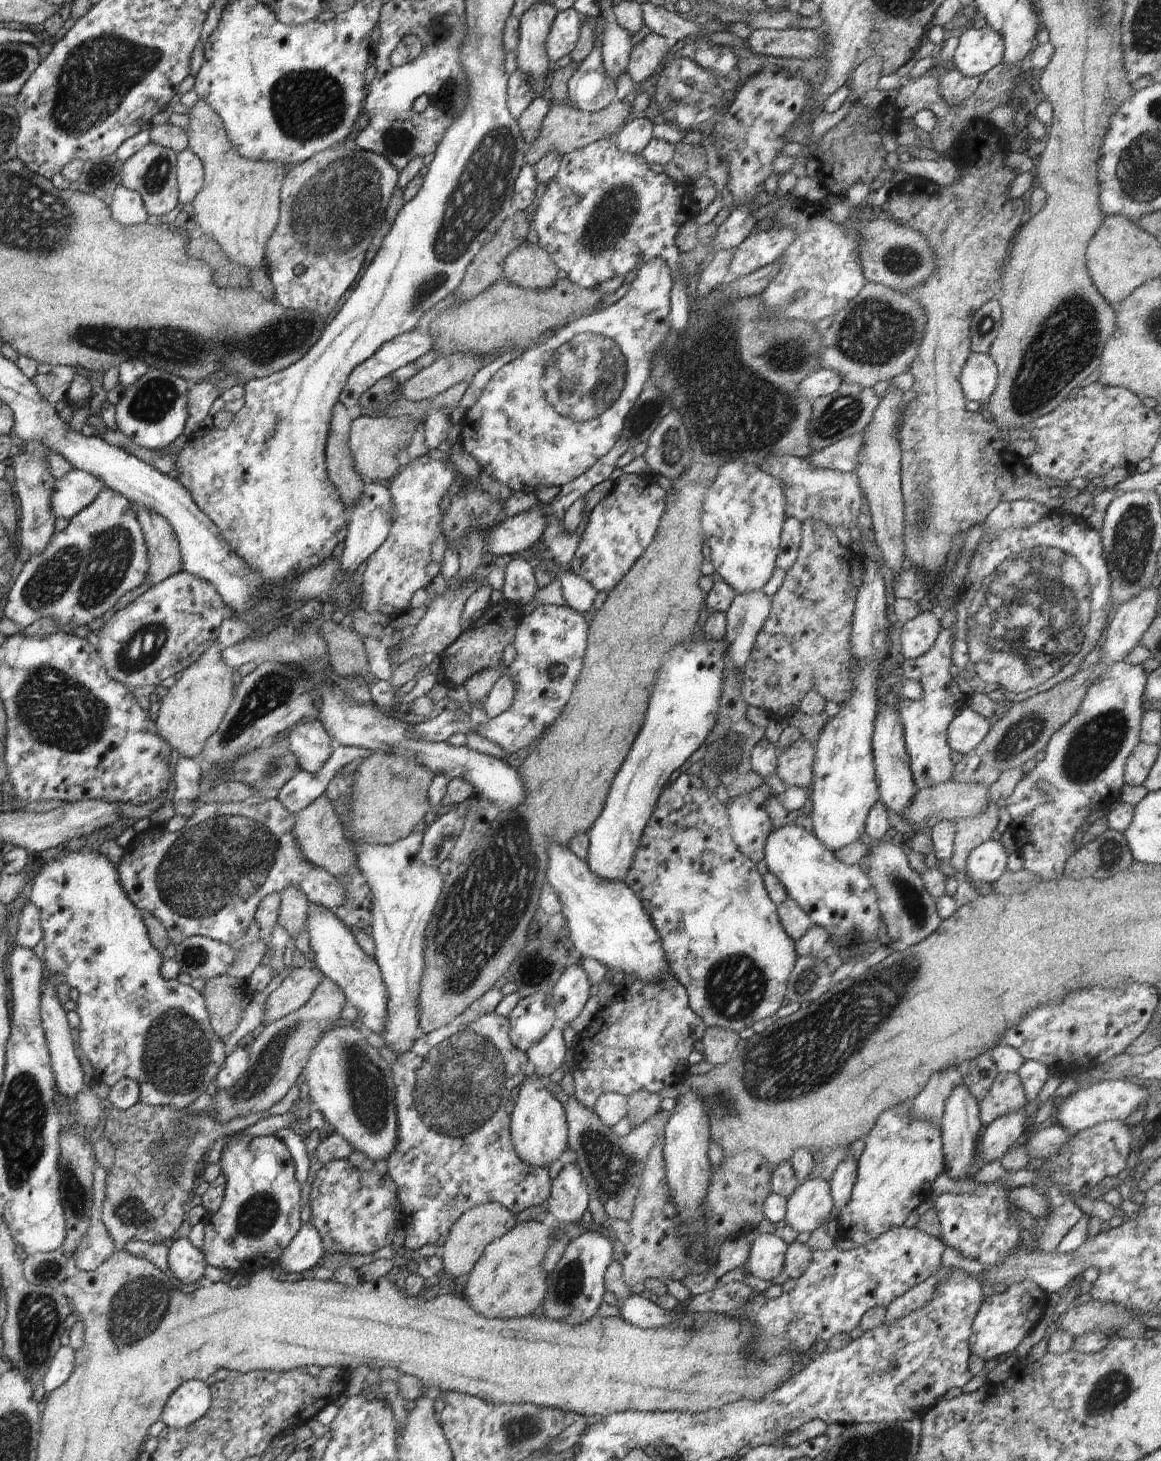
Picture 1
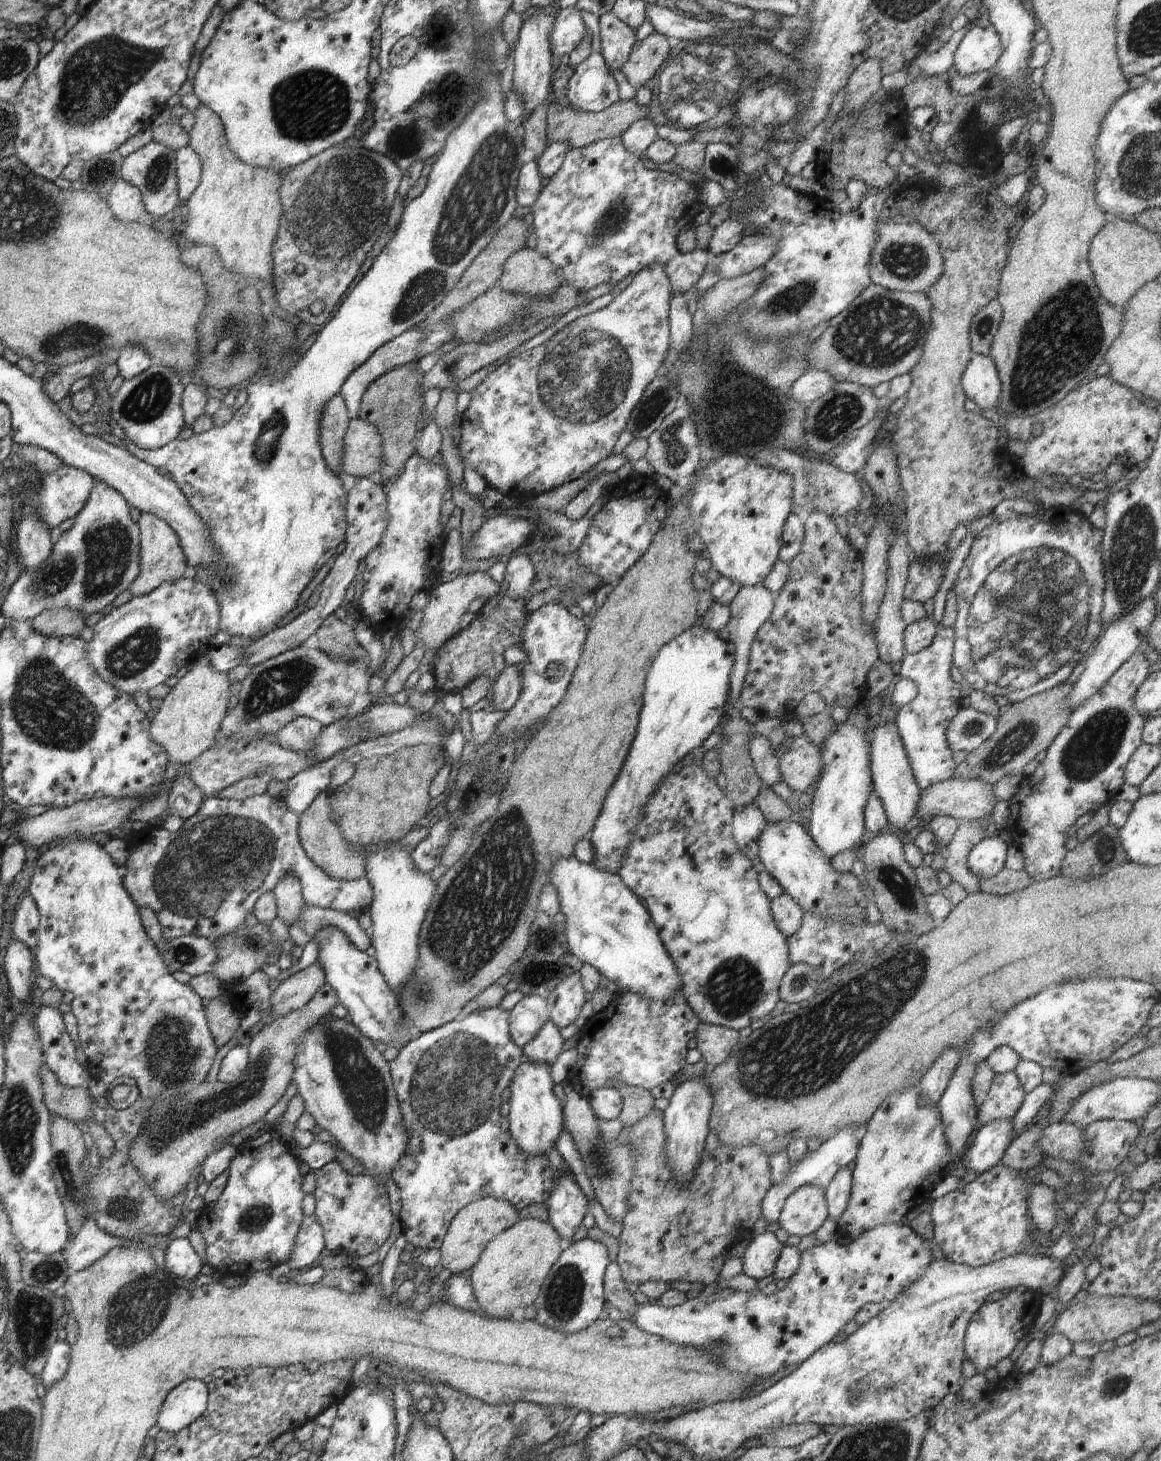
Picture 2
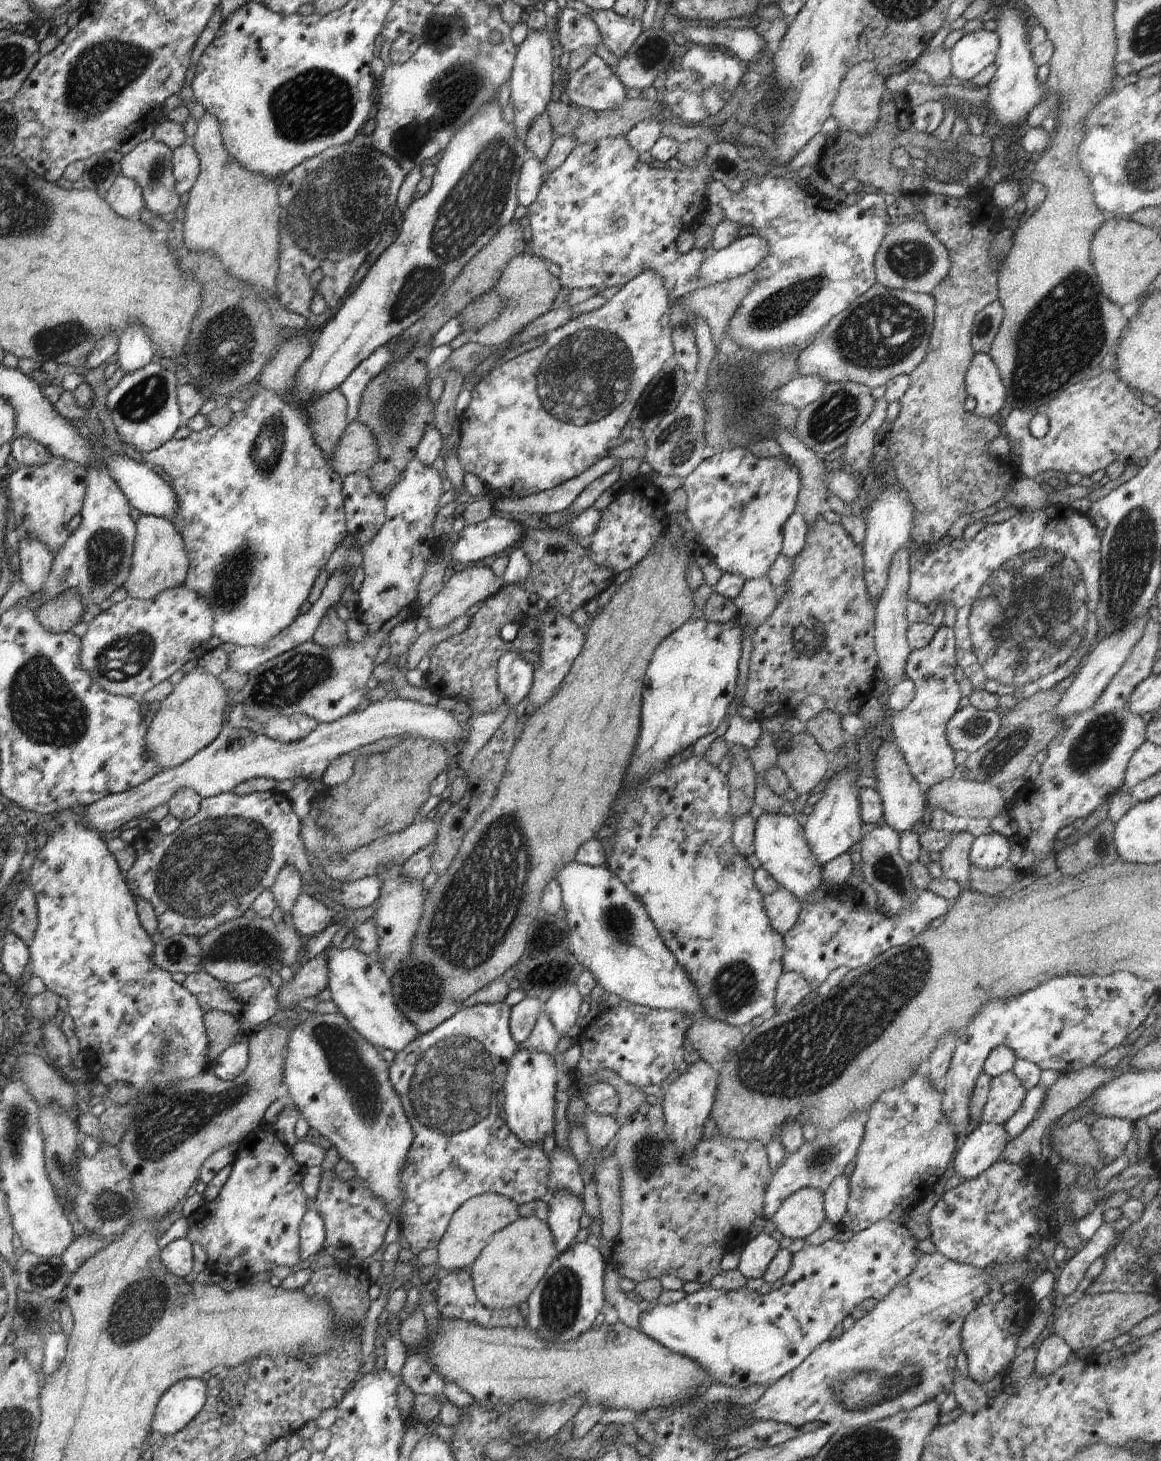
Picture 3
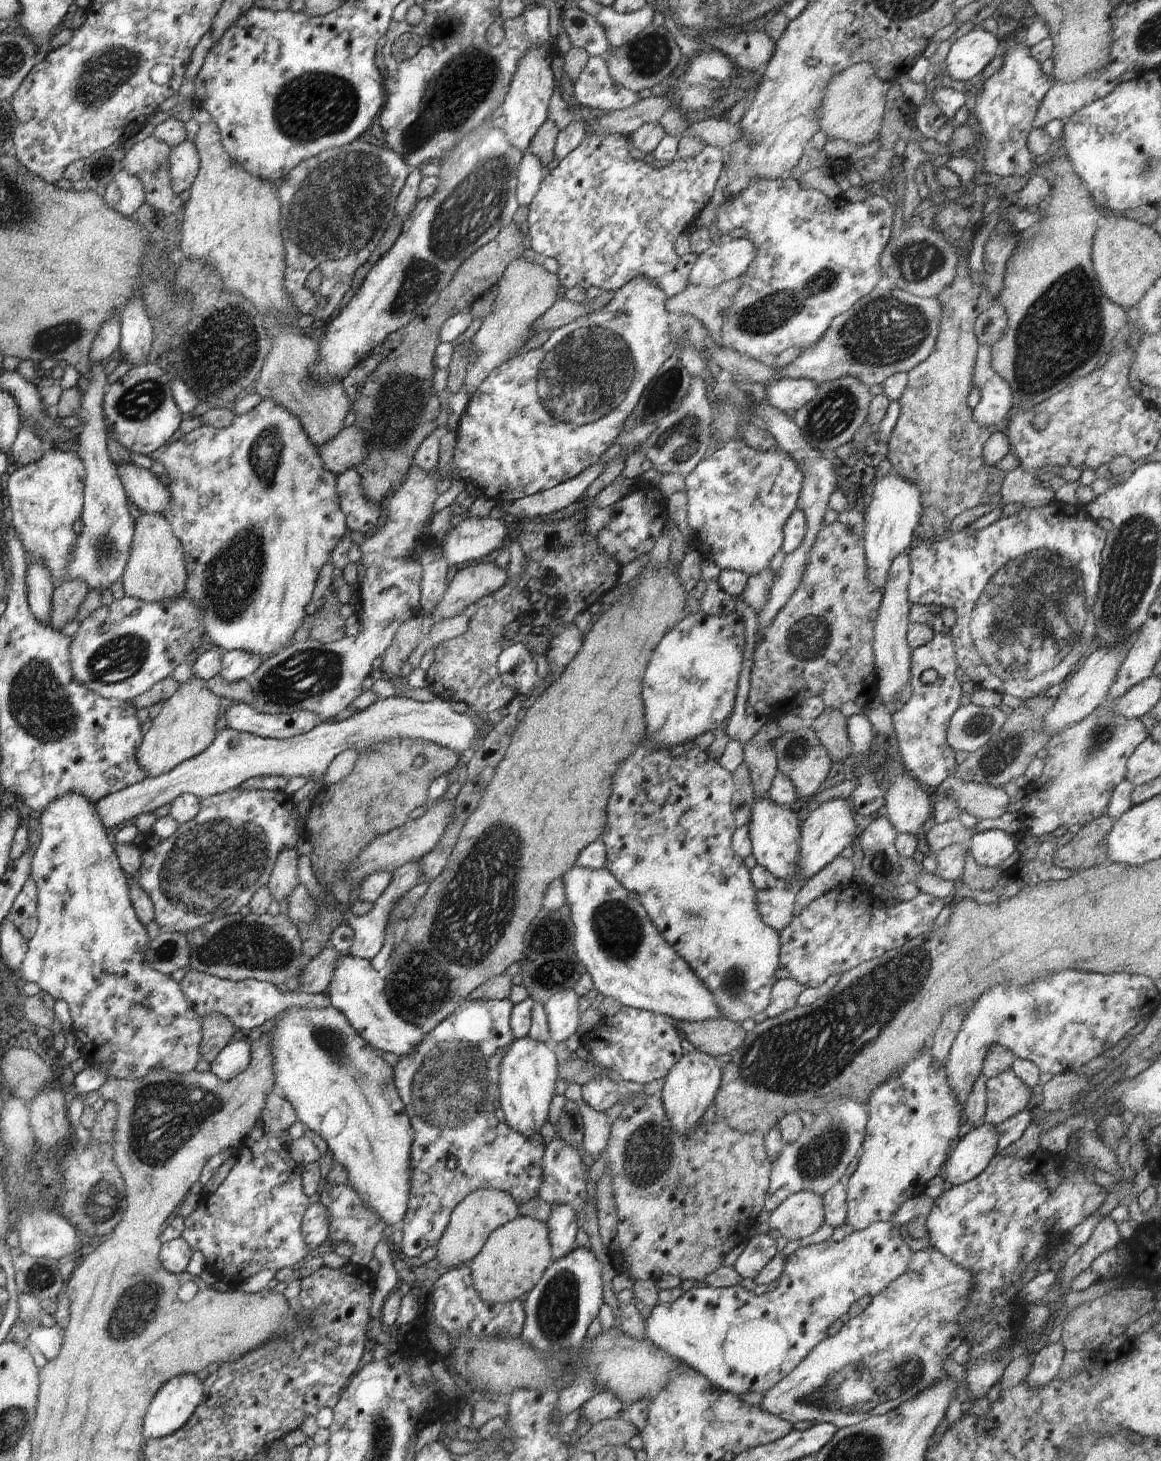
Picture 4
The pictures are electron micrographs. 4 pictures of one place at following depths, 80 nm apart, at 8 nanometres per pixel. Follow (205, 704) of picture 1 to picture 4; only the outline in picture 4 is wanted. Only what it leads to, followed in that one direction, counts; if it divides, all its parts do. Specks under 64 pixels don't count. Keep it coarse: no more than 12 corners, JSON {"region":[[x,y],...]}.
{"region":[[191,676],[162,704],[136,758],[148,777],[204,752],[220,698]]}

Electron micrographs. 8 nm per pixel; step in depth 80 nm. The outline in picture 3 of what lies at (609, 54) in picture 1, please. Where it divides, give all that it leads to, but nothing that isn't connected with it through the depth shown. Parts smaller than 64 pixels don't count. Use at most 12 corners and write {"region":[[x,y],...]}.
{"region":[[612,9],[591,19],[608,52],[620,61],[641,35],[641,19]]}

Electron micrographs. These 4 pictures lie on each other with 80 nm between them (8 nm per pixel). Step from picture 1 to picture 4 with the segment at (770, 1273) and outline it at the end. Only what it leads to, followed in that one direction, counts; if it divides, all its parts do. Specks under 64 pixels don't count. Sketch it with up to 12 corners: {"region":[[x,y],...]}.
{"region":[[754,1235],[733,1267],[755,1279],[776,1253],[772,1237]]}

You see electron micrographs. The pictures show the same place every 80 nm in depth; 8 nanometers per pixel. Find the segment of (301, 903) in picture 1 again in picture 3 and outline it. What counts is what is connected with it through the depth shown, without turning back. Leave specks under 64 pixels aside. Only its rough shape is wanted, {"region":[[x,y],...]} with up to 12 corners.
{"region":[[294,865],[280,869],[269,888],[286,914],[294,908],[303,880]]}

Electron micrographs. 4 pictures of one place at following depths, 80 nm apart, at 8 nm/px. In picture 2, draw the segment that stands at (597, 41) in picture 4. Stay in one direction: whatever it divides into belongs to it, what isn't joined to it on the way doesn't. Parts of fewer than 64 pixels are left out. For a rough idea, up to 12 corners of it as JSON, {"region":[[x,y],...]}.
{"region":[[574,7],[557,9],[550,37],[555,59],[590,30]]}

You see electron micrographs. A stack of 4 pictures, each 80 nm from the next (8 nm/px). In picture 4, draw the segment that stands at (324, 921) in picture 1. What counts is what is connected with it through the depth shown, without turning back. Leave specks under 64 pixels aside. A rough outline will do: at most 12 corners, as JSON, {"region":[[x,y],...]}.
{"region":[[340,955],[326,994],[380,1052],[406,1056],[420,1027],[388,1002],[370,961]]}

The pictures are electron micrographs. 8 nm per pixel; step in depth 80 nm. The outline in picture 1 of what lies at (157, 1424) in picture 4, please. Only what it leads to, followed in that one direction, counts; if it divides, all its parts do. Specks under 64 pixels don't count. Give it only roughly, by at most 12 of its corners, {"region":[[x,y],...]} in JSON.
{"region":[[205,1381],[183,1382],[161,1420],[175,1429],[200,1420],[211,1405]]}

